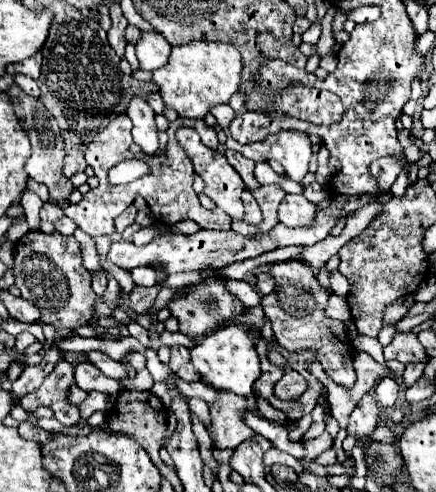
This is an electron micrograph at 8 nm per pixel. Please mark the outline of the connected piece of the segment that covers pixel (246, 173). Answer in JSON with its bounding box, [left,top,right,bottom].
[225,150,261,190]

